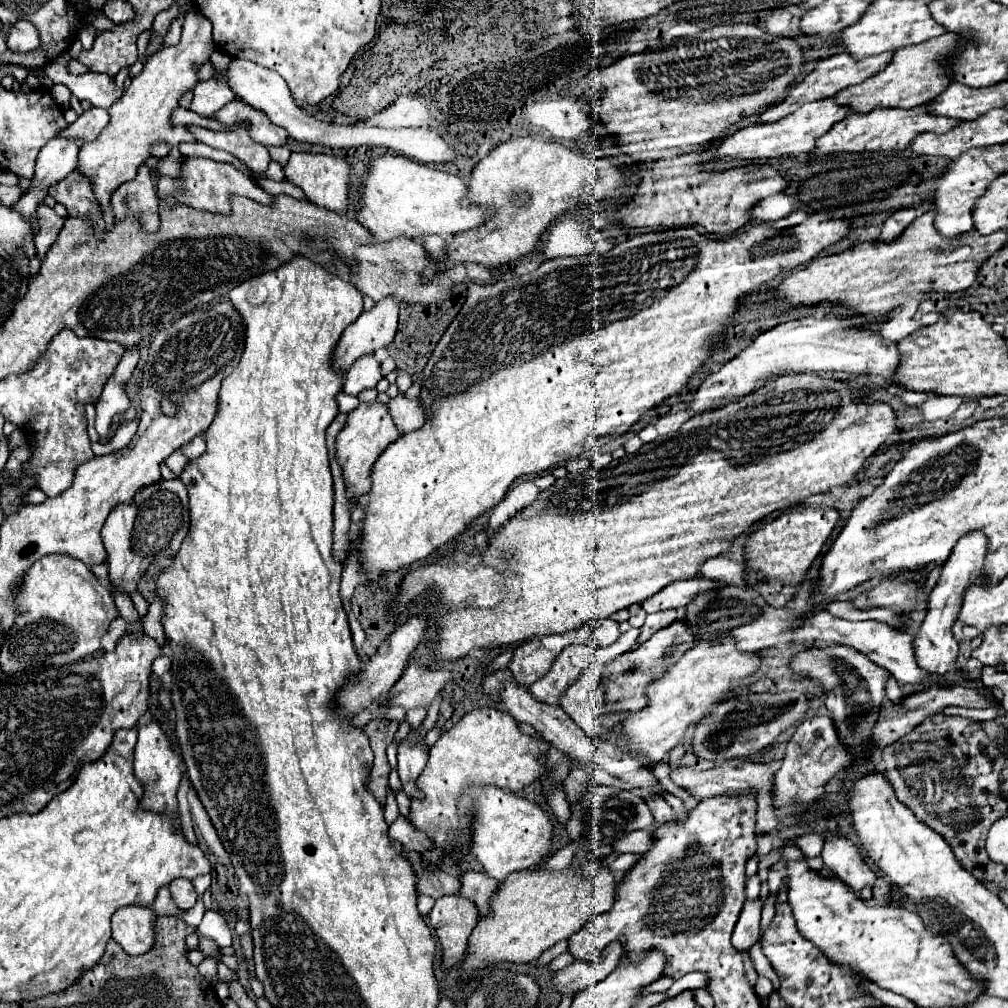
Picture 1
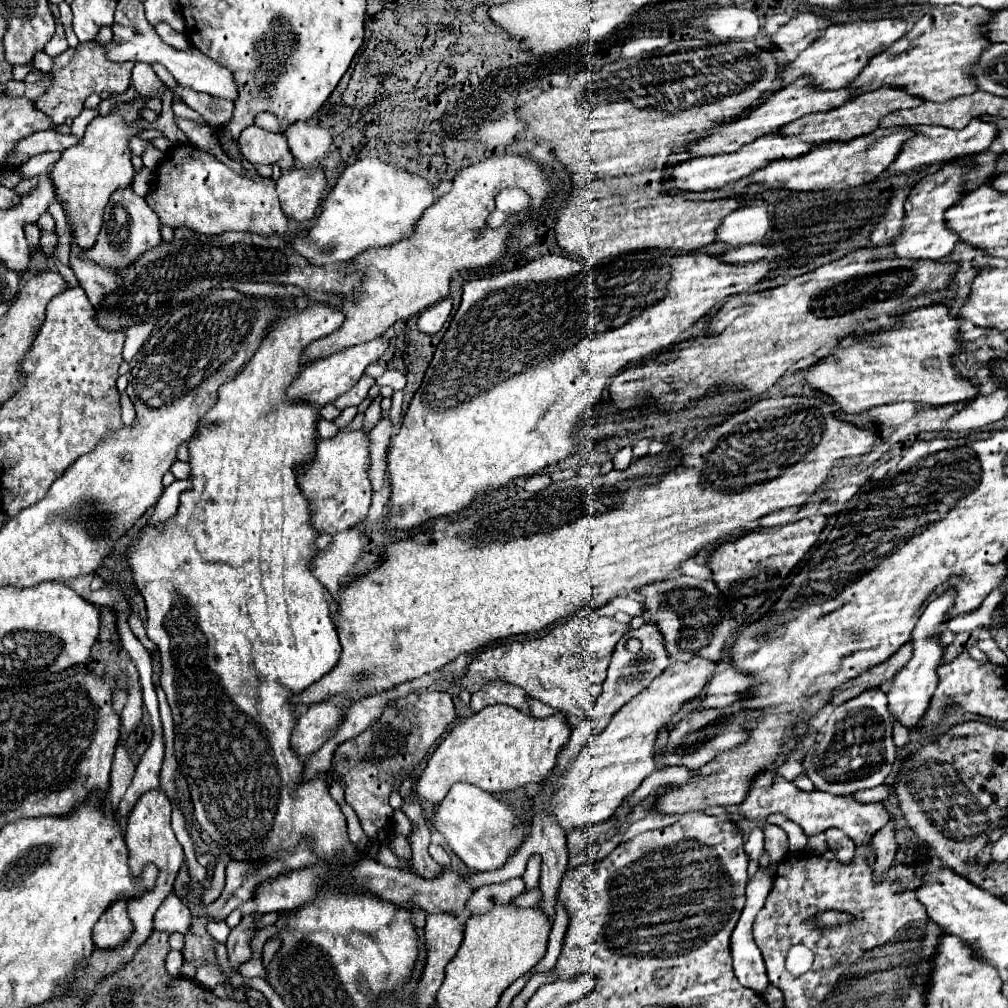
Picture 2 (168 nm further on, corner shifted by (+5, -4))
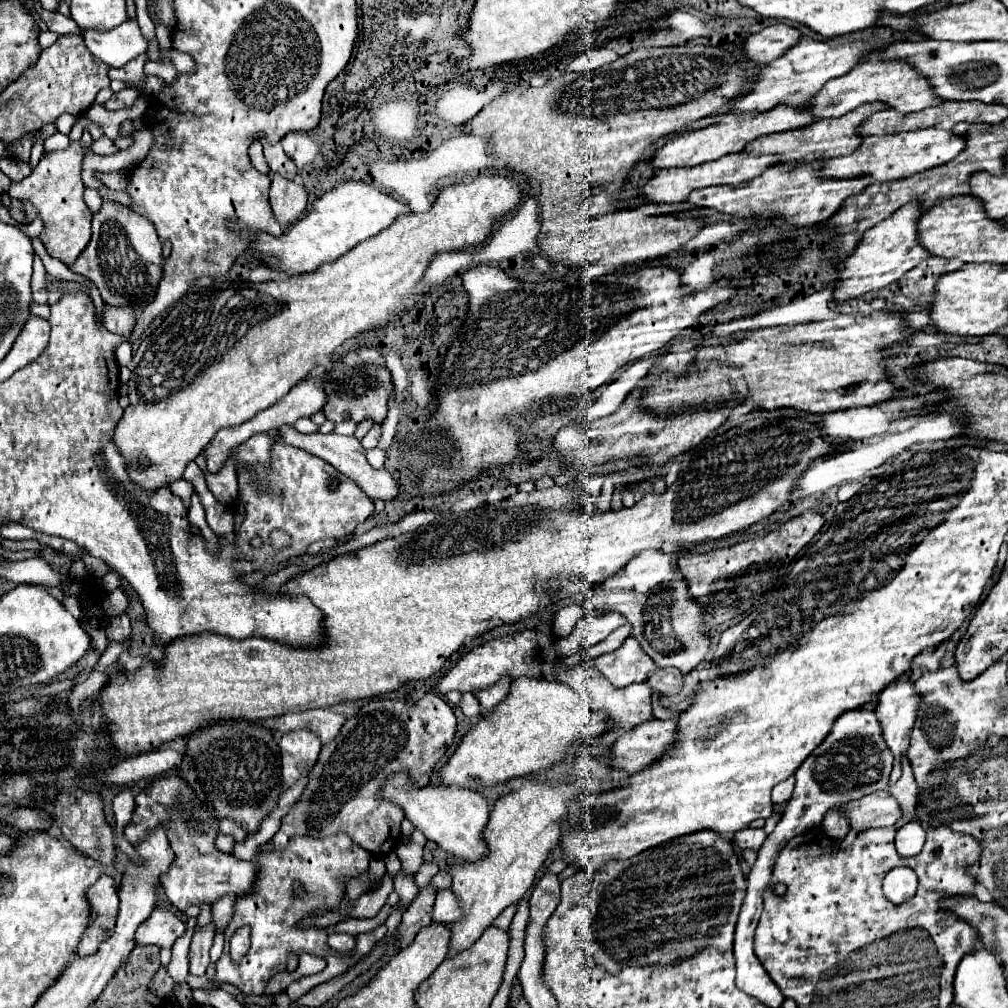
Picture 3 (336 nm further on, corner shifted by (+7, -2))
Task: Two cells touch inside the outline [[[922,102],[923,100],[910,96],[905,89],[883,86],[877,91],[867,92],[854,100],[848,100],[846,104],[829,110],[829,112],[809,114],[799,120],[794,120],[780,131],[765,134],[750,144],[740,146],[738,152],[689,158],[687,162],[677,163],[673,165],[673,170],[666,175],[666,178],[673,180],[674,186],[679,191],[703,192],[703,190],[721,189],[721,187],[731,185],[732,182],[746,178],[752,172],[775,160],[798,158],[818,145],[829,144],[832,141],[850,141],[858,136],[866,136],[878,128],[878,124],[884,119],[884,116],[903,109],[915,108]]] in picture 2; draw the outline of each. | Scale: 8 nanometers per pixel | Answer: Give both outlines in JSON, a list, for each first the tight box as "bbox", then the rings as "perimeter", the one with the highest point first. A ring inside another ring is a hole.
[{"bbox":[780,86,923,147],"perimeter":[[[883,86],[877,91],[867,92],[854,100],[848,100],[846,104],[829,110],[829,112],[809,114],[799,120],[794,120],[781,128],[780,134],[787,137],[797,137],[798,140],[805,141],[812,147],[829,144],[832,141],[850,141],[858,136],[866,136],[866,134],[874,132],[884,116],[903,109],[915,108],[922,102],[923,100],[910,96],[908,92],[905,92],[905,89]]]},{"bbox":[666,131,812,192],"perimeter":[[[780,131],[765,134],[756,138],[750,144],[745,144],[738,148],[738,152],[730,152],[728,154],[716,154],[716,156],[703,156],[701,158],[693,158],[673,165],[673,170],[666,175],[667,179],[675,182],[675,187],[679,191],[685,192],[703,192],[703,190],[721,189],[732,182],[746,178],[752,172],[759,170],[765,165],[775,160],[789,160],[803,156],[810,152],[812,145],[805,141],[800,141],[797,137],[782,136]]]}]

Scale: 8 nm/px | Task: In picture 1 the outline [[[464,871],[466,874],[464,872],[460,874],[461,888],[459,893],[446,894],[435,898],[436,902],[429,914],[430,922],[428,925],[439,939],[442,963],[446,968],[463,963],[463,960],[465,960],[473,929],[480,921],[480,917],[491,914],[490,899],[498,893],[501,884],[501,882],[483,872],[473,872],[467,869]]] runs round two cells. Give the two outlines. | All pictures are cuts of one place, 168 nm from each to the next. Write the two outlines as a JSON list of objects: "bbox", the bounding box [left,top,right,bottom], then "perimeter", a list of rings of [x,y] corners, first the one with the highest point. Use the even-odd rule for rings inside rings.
[{"bbox":[460,869,501,917],"perimeter":[[[467,869],[464,871],[466,874],[464,872],[460,874],[460,895],[473,900],[478,905],[481,917],[490,915],[492,912],[490,899],[494,897],[494,894],[498,893],[501,882],[483,872],[473,872]]]},{"bbox":[428,893,481,968],"perimeter":[[[460,893],[446,894],[435,899],[428,925],[441,944],[444,967],[450,968],[465,960],[469,938],[481,914],[478,905]]]}]

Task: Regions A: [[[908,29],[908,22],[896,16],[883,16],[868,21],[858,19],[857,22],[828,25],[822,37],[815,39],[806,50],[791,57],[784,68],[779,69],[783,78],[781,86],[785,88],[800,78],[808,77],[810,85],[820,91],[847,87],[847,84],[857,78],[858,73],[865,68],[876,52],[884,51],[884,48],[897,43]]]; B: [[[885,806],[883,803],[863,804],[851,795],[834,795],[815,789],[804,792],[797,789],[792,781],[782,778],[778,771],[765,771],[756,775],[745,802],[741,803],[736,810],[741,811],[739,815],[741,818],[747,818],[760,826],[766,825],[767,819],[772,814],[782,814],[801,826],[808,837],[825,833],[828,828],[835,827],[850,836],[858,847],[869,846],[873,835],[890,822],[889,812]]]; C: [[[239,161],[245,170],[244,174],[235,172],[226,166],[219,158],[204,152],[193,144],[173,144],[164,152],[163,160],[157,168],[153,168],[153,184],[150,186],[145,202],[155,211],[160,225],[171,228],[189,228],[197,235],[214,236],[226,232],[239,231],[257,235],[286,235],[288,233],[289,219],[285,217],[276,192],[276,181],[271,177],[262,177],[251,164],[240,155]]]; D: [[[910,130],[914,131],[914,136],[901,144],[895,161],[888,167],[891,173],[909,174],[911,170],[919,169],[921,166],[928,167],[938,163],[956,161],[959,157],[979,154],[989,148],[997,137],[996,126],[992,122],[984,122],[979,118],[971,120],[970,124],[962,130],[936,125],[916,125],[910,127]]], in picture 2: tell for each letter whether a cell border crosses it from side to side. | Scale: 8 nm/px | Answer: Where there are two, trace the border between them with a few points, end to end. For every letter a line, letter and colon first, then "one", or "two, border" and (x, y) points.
A: one
B: one
C: one
D: one

